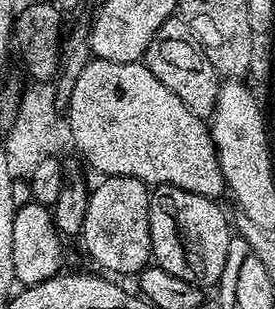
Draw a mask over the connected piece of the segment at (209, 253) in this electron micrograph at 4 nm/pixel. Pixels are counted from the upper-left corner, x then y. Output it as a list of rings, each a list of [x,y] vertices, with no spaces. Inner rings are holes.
[[[166,183],[154,186],[149,193],[152,262],[202,289],[220,284],[231,238],[231,219],[221,212],[221,205],[216,199]]]

